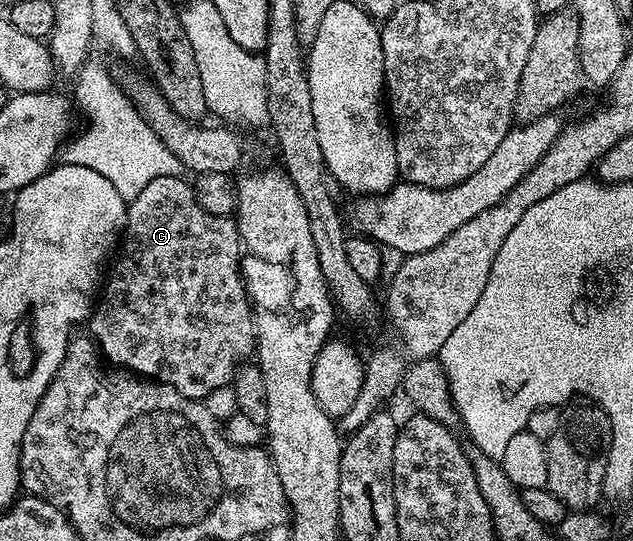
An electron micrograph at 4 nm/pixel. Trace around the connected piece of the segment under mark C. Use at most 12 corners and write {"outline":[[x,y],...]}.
{"outline":[[182,178],[127,202],[86,328],[203,399],[258,342],[240,230]]}

